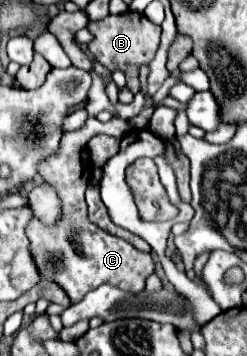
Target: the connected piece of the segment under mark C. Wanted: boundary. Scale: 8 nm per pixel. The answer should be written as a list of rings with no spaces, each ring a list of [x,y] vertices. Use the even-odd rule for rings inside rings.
[[[88,118],[84,128],[64,132],[60,152],[52,156],[52,160],[44,160],[44,164],[40,164],[40,176],[46,184],[50,184],[56,190],[60,198],[62,216],[60,222],[52,226],[40,224],[40,220],[32,216],[32,220],[26,226],[30,254],[36,268],[40,270],[40,276],[56,282],[72,302],[80,302],[90,290],[102,284],[112,284],[128,292],[142,292],[146,278],[154,272],[154,260],[148,252],[136,250],[130,242],[104,232],[88,220],[88,206],[84,200],[84,190],[92,178],[90,172],[94,168],[86,148],[88,140],[96,134],[110,134],[114,138],[122,138],[130,130],[132,126],[122,118],[112,118],[106,124],[102,124],[96,118]]]

